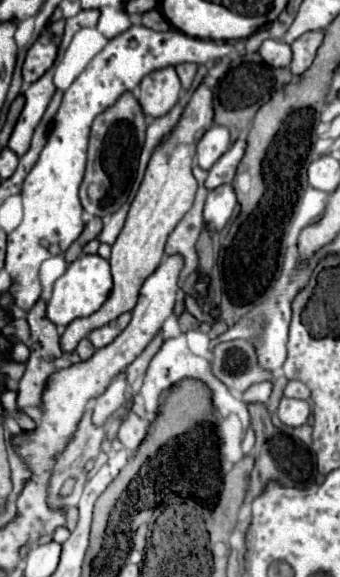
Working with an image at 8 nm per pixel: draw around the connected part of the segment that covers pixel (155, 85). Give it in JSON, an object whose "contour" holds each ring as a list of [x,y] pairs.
{"contour":[[[172,66],[146,74],[140,82],[140,104],[144,114],[158,118],[164,116],[180,96],[180,78]]]}

